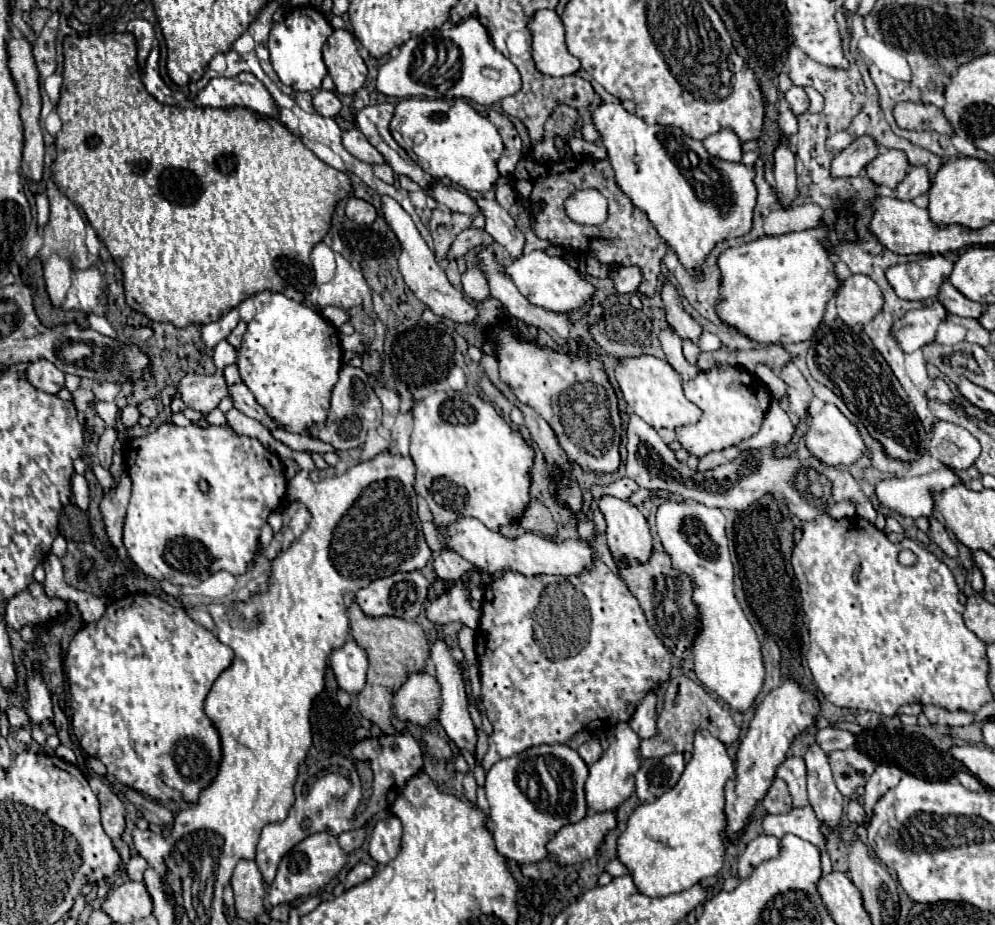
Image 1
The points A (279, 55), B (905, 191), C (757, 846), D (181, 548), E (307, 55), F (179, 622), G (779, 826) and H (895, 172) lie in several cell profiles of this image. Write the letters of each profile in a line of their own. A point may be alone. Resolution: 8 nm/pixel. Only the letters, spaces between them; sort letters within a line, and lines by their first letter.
A E
B
C
D
F
G
H

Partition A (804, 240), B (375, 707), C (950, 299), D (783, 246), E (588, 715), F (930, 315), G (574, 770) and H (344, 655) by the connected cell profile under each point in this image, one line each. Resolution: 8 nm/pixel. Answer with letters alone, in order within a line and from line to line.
A D
B
C
E
F
G
H

